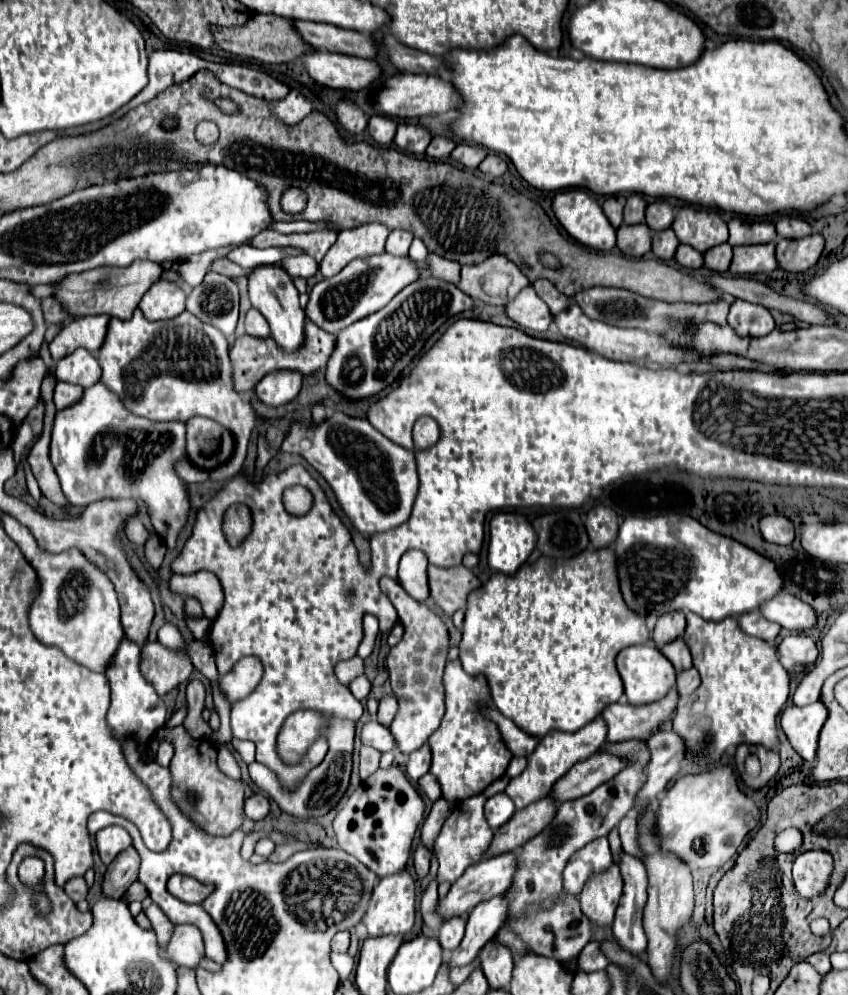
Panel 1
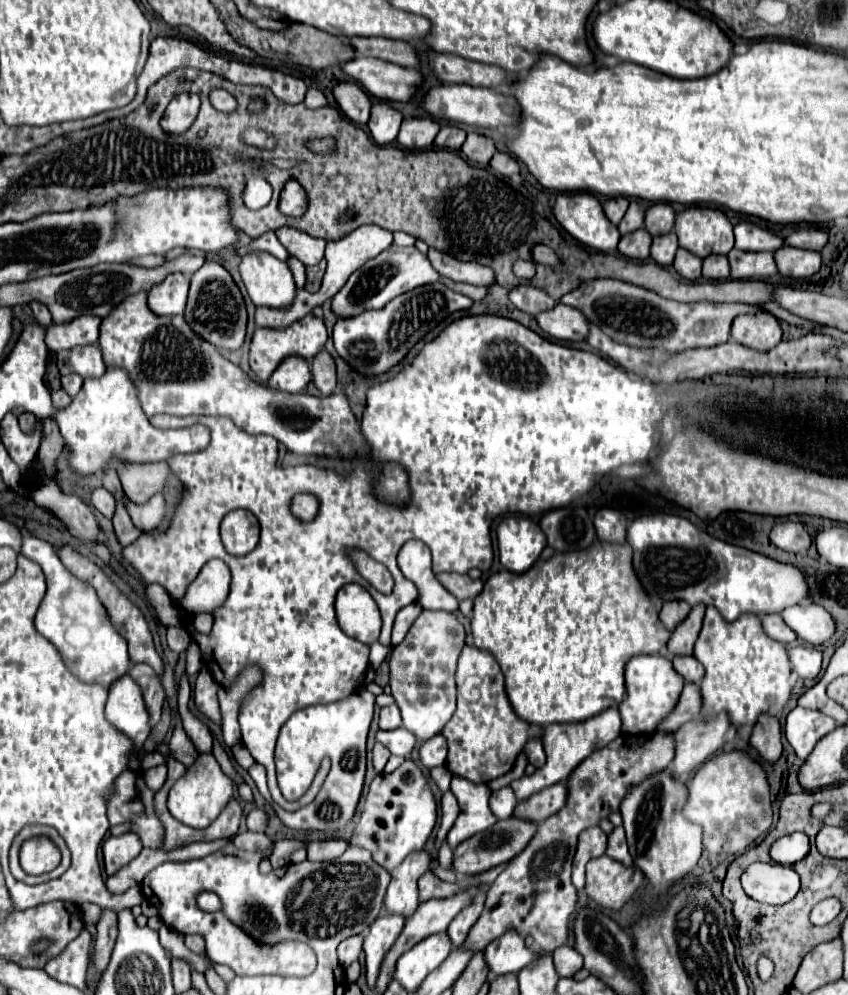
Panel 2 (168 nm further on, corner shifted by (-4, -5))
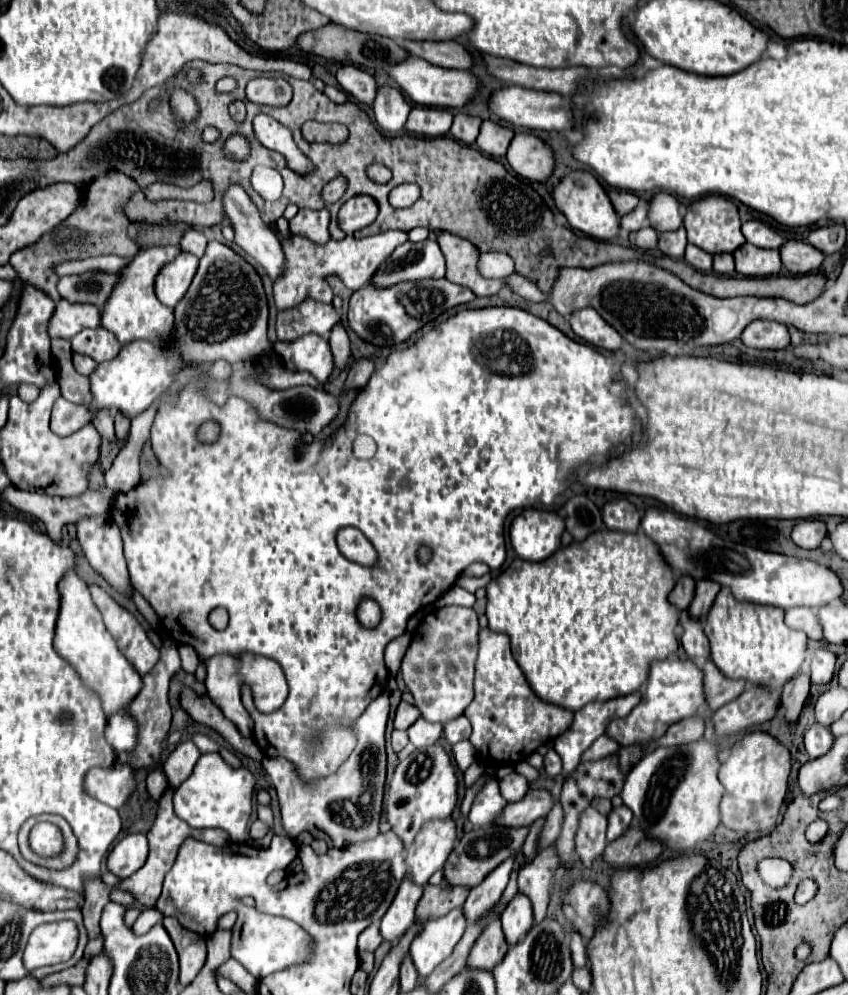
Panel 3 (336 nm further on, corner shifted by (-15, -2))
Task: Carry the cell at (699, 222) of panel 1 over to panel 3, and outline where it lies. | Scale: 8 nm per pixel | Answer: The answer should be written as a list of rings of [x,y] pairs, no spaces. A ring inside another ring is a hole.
[[[707,195],[693,203],[689,203],[687,213],[683,217],[683,225],[687,229],[689,243],[701,247],[703,251],[715,255],[715,253],[733,253],[737,247],[745,243],[745,237],[741,233],[741,219],[735,203],[727,197],[719,195]]]

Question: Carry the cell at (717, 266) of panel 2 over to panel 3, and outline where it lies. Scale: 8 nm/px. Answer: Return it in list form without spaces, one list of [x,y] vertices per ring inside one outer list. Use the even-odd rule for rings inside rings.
[[[731,253],[713,255],[713,271],[719,275],[735,275],[735,263]]]

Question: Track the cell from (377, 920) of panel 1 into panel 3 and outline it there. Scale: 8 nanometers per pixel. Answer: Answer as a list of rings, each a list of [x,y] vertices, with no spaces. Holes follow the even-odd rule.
[[[451,817],[431,819],[431,823],[425,823],[419,829],[415,843],[411,843],[411,847],[405,851],[409,875],[417,885],[425,885],[435,871],[443,869],[443,863],[451,853],[455,839],[457,825]]]

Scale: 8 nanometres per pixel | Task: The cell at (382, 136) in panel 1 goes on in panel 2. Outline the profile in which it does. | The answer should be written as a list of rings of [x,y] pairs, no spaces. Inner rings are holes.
[[[376,104],[368,120],[370,134],[376,144],[392,144],[402,124],[402,114],[388,104]]]

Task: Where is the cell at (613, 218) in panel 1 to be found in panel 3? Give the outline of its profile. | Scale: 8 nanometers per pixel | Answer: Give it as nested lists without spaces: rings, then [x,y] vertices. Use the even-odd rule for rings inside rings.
[[[617,189],[609,191],[609,199],[611,199],[611,203],[613,203],[613,207],[615,207],[615,211],[619,215],[625,215],[625,213],[633,211],[637,207],[637,201],[639,201],[633,193],[629,193],[629,191],[617,191]]]

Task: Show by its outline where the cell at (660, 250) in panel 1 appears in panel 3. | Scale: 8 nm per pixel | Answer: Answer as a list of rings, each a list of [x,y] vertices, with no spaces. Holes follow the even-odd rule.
[[[679,227],[677,231],[659,233],[659,251],[665,253],[667,257],[683,259],[683,255],[685,255],[685,247],[687,247],[685,227]]]

